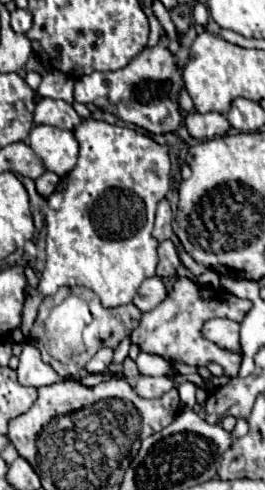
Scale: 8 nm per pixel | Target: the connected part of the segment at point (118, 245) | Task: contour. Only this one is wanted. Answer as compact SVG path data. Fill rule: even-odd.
M83 120L75 128L75 138L79 142L79 162L65 178L61 178L57 190L49 196L47 262L37 290L43 296L51 296L61 286L85 286L101 298L105 308L115 308L129 304L141 282L155 276L159 242L151 236L151 230L155 208L171 186L169 154L165 146L159 146L147 134L97 120Z

